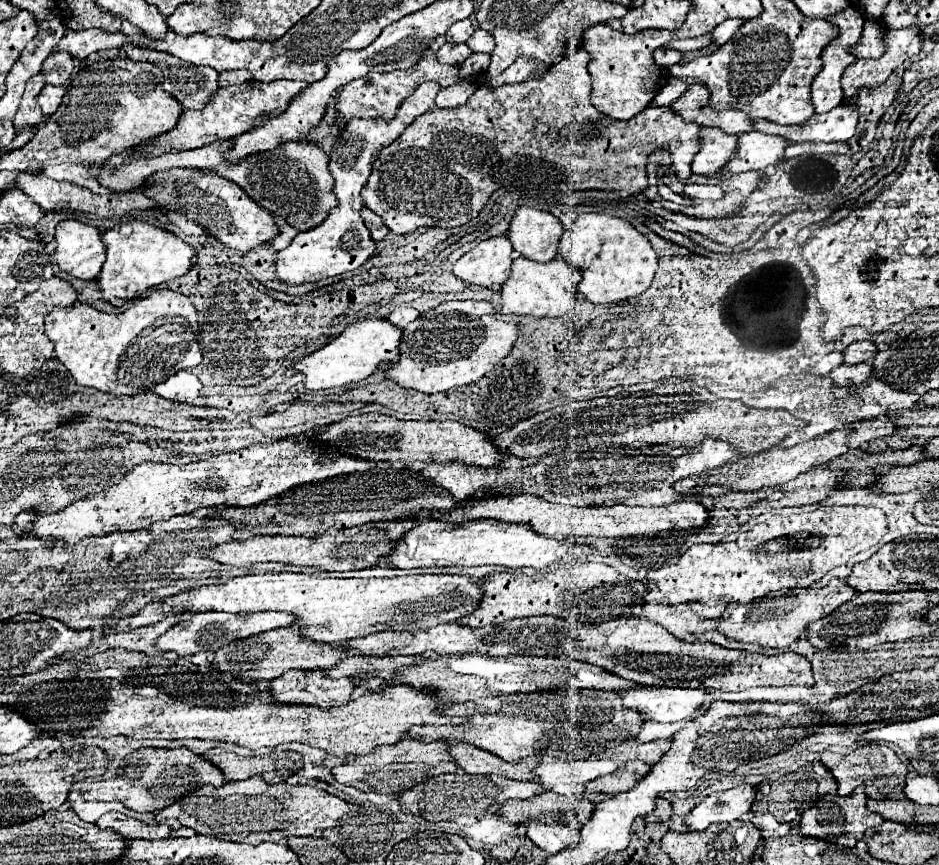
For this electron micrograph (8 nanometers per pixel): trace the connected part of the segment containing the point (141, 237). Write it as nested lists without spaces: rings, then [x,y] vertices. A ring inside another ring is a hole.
[[[132,220],[126,224],[114,226],[106,230],[102,238],[106,242],[106,262],[100,270],[98,284],[100,284],[102,296],[112,306],[124,306],[128,300],[138,298],[148,288],[186,274],[192,268],[192,258],[196,254],[192,246],[188,246],[172,232],[156,228],[142,220]]]

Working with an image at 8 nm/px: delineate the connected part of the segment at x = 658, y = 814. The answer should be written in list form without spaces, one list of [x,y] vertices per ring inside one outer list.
[[[658,797],[656,799],[656,803],[658,803],[658,805],[655,808],[655,810],[651,814],[648,814],[645,817],[647,823],[658,822],[658,821],[666,822],[670,819],[672,811],[671,803],[667,799],[662,797]]]

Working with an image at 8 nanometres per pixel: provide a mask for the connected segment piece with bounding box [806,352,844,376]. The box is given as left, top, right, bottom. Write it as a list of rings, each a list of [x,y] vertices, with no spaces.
[[[830,352],[830,354],[826,354],[826,356],[818,362],[818,366],[810,366],[806,372],[826,376],[832,368],[836,368],[836,366],[840,366],[840,364],[844,364],[844,360],[842,360],[842,352]]]

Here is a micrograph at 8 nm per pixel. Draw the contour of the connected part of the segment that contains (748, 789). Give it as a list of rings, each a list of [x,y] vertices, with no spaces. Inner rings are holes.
[[[750,784],[710,794],[686,816],[686,824],[690,830],[706,830],[714,822],[740,820],[740,816],[750,810],[754,796],[756,788]]]

